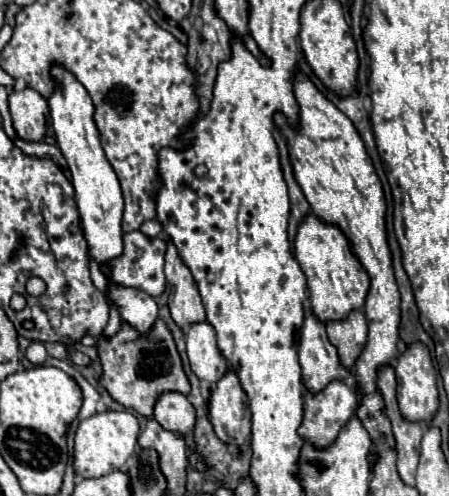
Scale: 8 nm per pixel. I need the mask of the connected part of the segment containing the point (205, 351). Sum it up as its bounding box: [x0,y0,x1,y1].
[187,321,229,383]

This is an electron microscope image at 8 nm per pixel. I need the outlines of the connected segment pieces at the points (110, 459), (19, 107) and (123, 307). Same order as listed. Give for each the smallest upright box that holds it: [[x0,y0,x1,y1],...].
[[73,411,139,477],[9,87,49,141],[109,283,157,333]]

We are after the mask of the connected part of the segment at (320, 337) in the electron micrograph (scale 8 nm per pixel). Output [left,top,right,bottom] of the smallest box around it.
[297,297,349,393]

